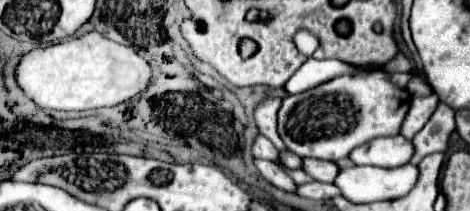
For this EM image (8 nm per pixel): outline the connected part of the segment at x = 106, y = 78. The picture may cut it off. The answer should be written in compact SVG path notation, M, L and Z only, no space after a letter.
M88 32L80 38L70 38L66 42L36 48L24 54L20 64L16 66L16 82L22 92L42 110L90 110L102 106L116 106L130 100L130 96L144 92L150 82L150 66L130 46L116 44L98 32Z

